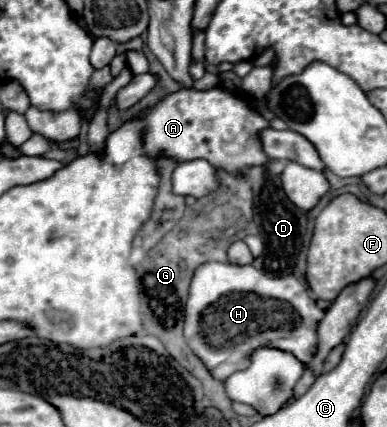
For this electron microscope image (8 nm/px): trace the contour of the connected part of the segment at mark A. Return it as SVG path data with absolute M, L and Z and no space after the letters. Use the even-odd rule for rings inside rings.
M221 86L211 90L181 88L179 92L167 94L161 102L157 102L157 106L143 110L143 118L147 122L143 150L153 158L159 154L181 162L205 158L215 168L223 168L227 172L241 172L247 166L265 164L269 160L257 138L257 132L267 128L269 122L259 112L251 110L247 100L227 92ZM243 132L245 140L239 140Z

